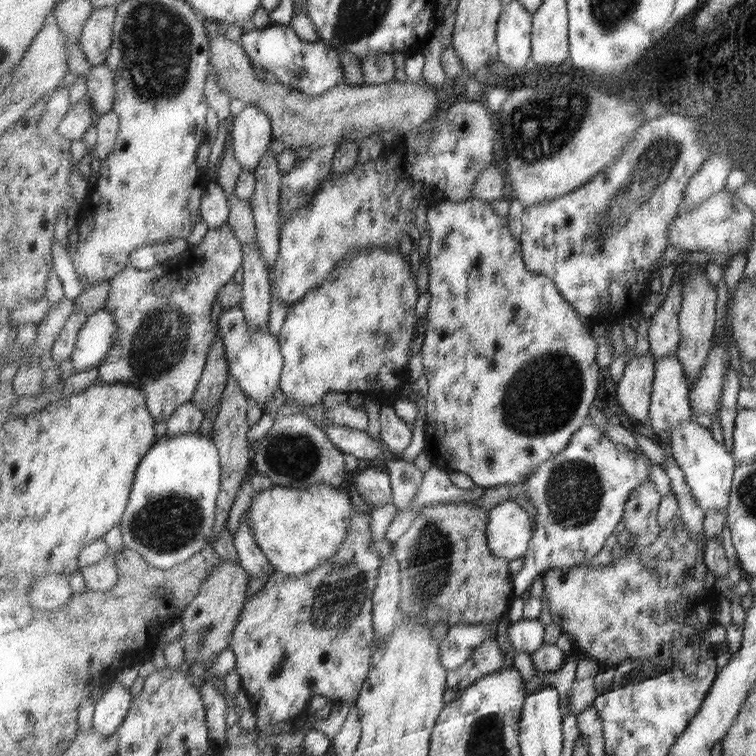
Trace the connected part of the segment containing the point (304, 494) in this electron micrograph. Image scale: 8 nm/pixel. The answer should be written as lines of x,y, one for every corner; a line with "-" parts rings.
319,483
307,490
273,484
253,494
251,506
245,513
259,547
274,570
298,577
319,568
341,550
349,536
353,500
348,484
334,487
329,483

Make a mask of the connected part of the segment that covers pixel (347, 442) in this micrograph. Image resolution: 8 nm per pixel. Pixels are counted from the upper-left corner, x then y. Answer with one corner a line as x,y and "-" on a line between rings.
325,427
329,438
345,454
363,460
373,460
383,454
386,444
382,439
371,437
367,431
359,431
350,427

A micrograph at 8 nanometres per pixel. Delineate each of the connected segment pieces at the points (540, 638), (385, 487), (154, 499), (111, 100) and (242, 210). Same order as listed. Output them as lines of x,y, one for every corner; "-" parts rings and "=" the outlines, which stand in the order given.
522,618
509,627
508,639
517,651
533,654
545,645
545,627
538,619
=
371,467
360,471
356,476
356,489
372,505
385,505
392,502
393,489
389,469
=
209,435
165,436
147,452
131,490
130,502
120,523
125,547
142,554
151,566
175,568
211,544
219,492
222,490
222,458
219,447
=
109,64
93,66
93,70
83,76
87,92
85,96
93,103
94,112
98,115
113,111
115,106
115,86
117,79
=
235,193
229,194
228,198
230,204
228,225
235,230
241,244
257,241
258,232
251,201
241,199

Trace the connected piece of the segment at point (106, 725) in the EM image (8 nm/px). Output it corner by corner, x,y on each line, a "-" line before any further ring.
113,683
95,706
92,726
95,726
101,735
117,732
125,722
134,698
131,688

